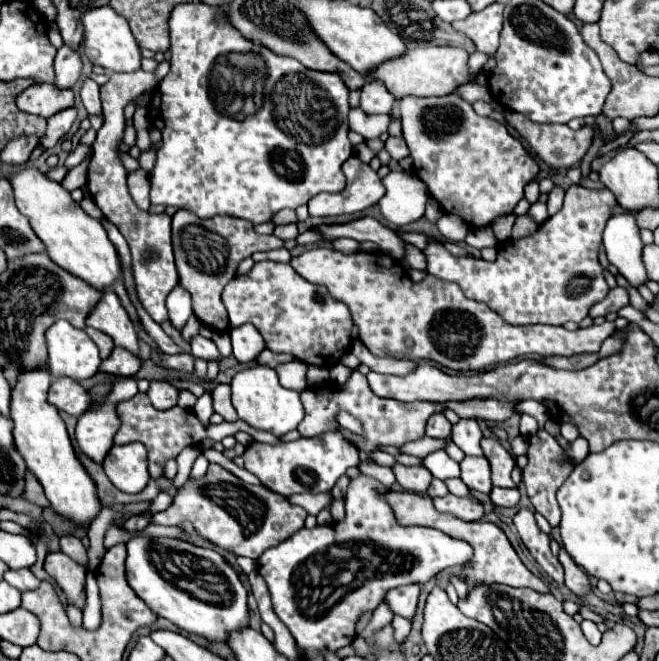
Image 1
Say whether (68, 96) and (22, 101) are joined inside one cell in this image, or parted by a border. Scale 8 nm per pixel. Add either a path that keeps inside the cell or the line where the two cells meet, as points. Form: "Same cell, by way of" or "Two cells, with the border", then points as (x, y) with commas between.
Same cell, by way of (67, 97), (43, 99), (33, 103)

